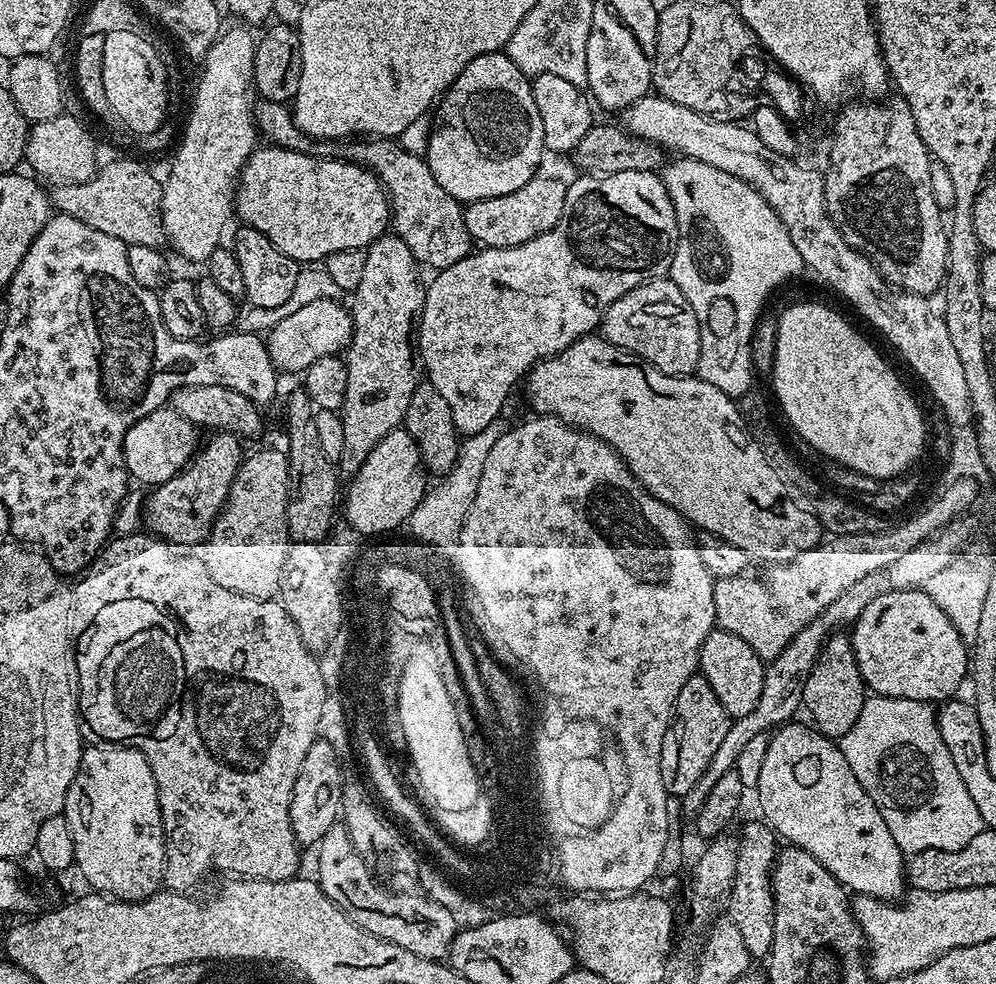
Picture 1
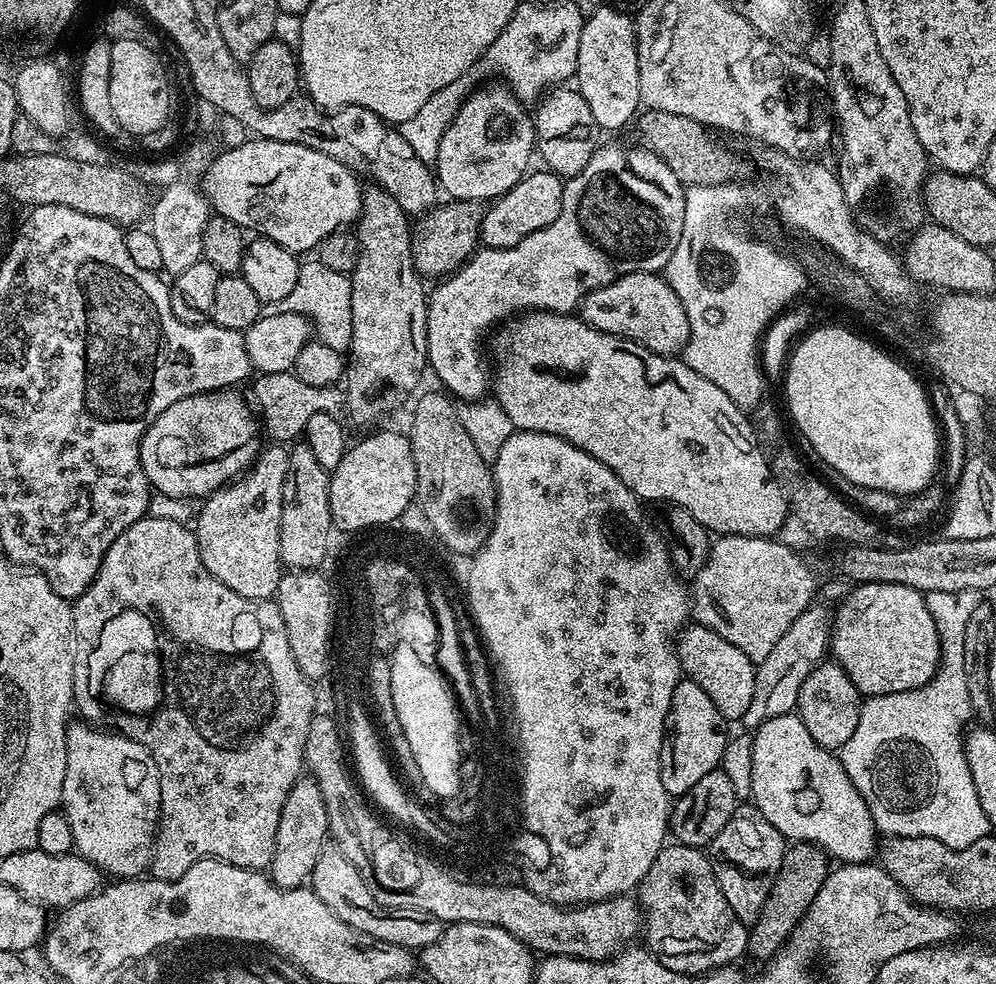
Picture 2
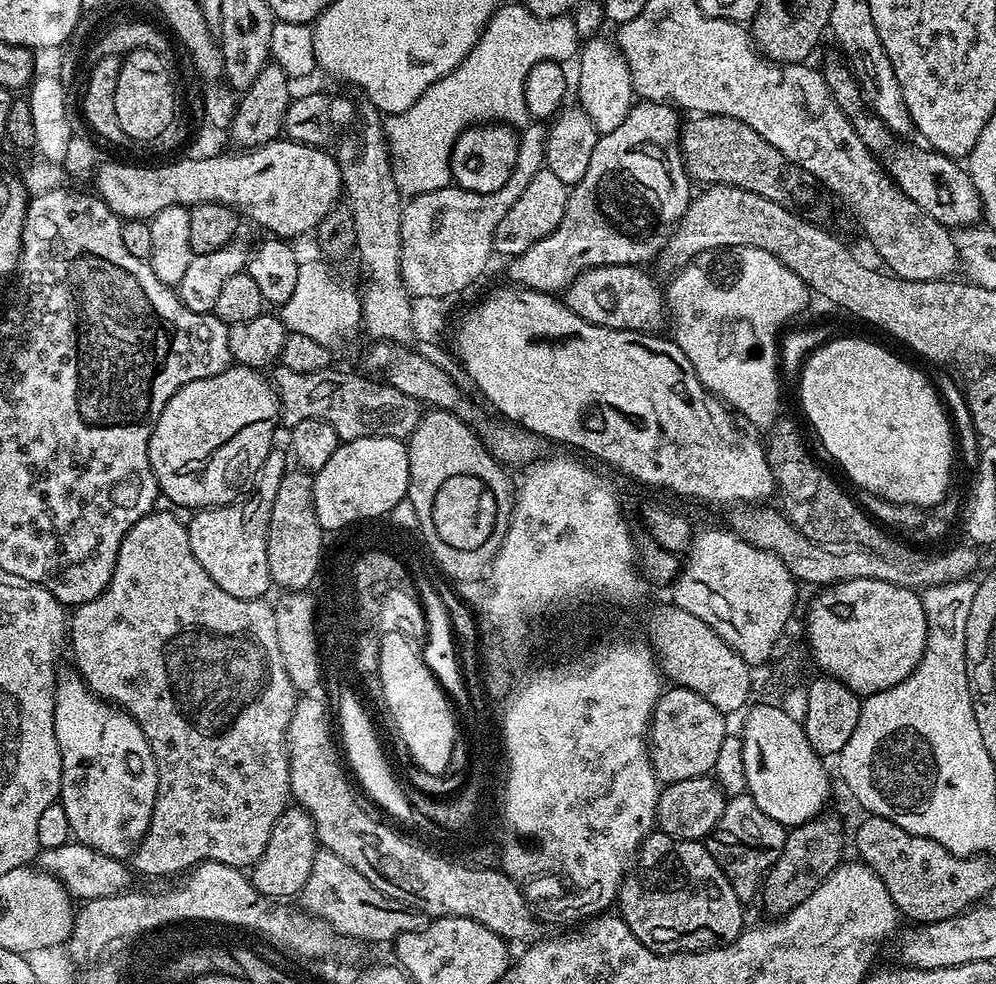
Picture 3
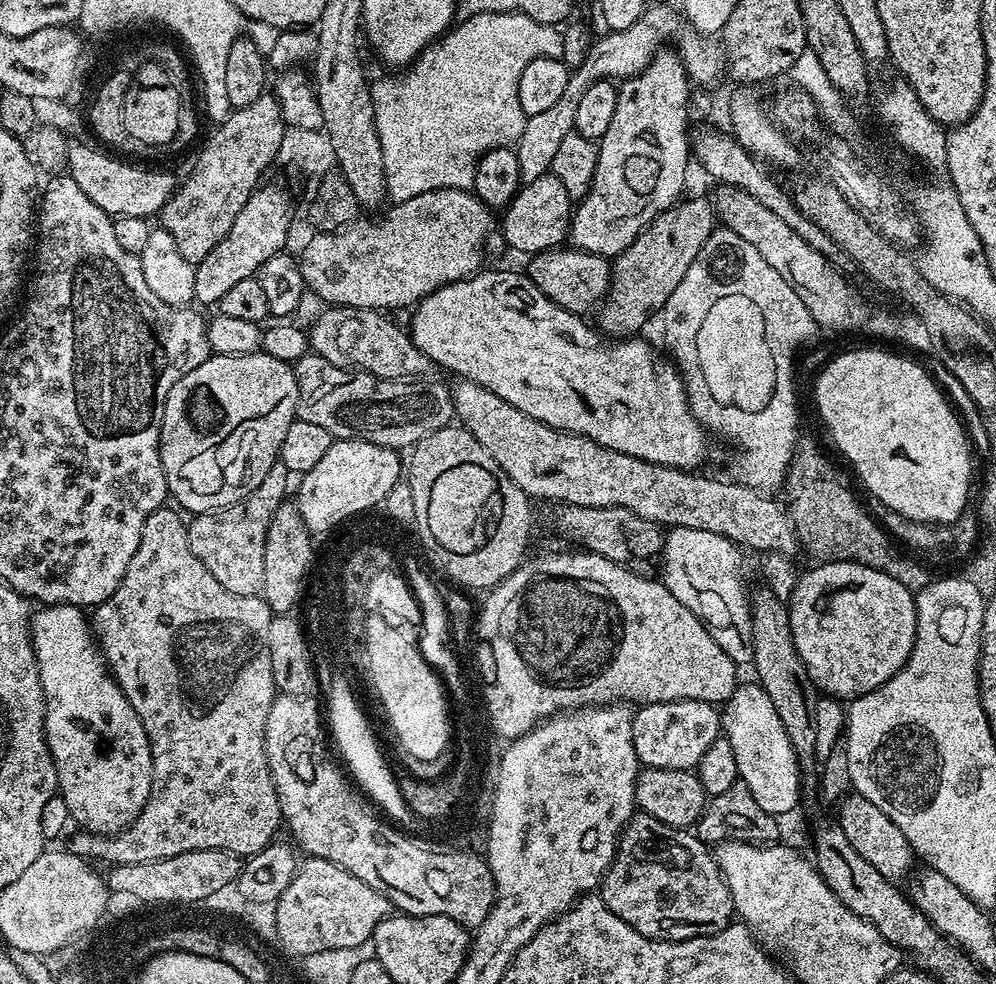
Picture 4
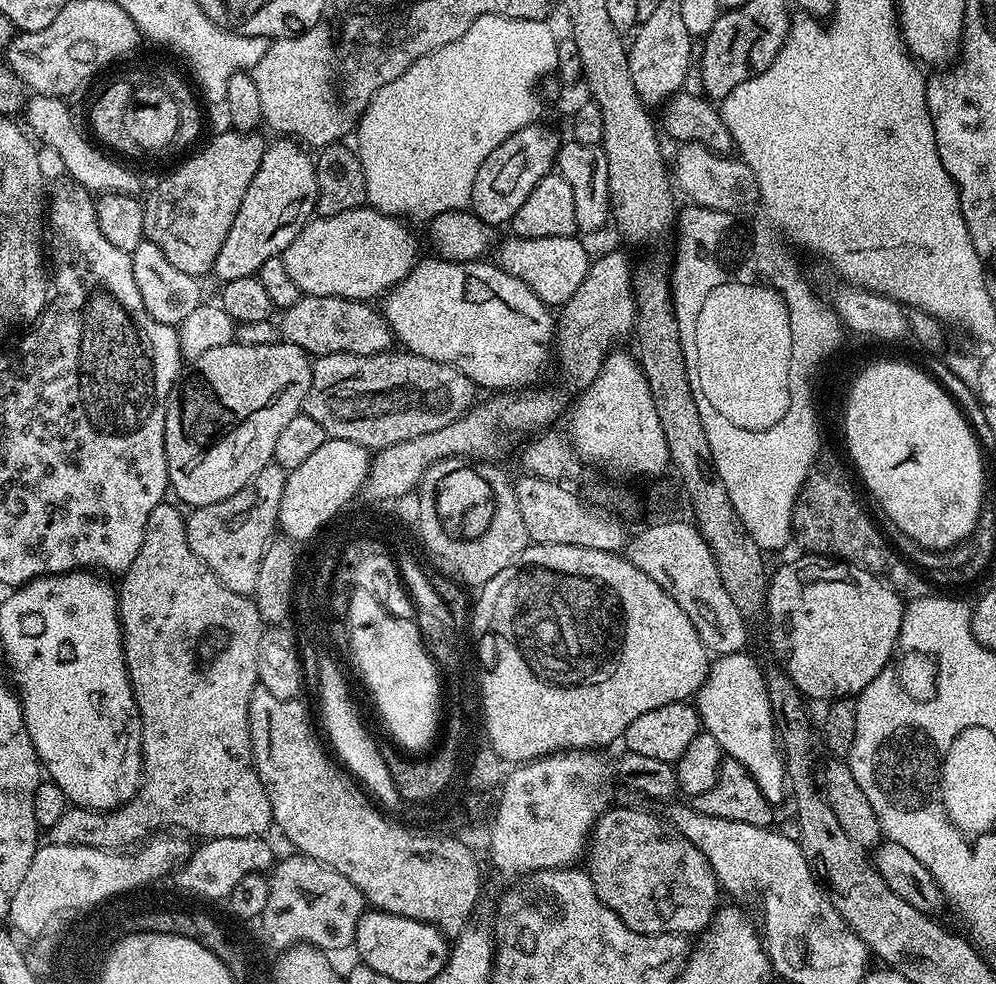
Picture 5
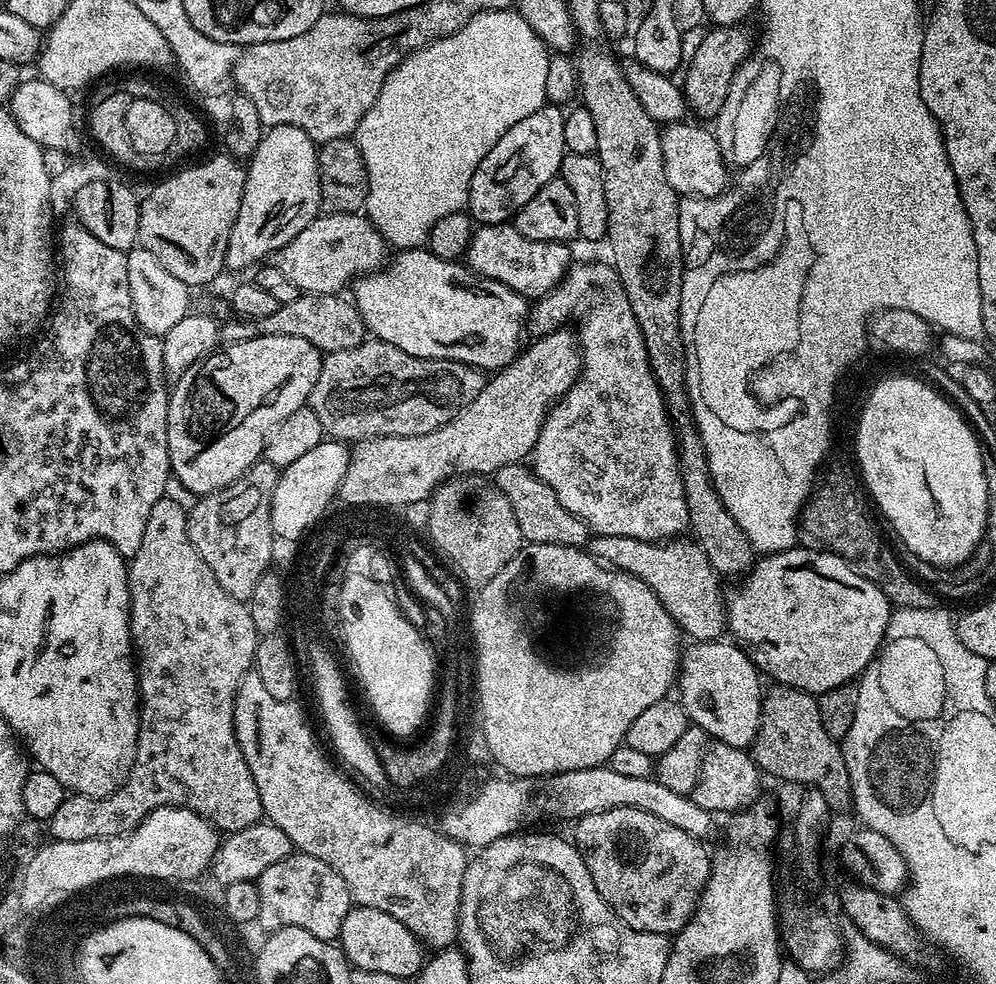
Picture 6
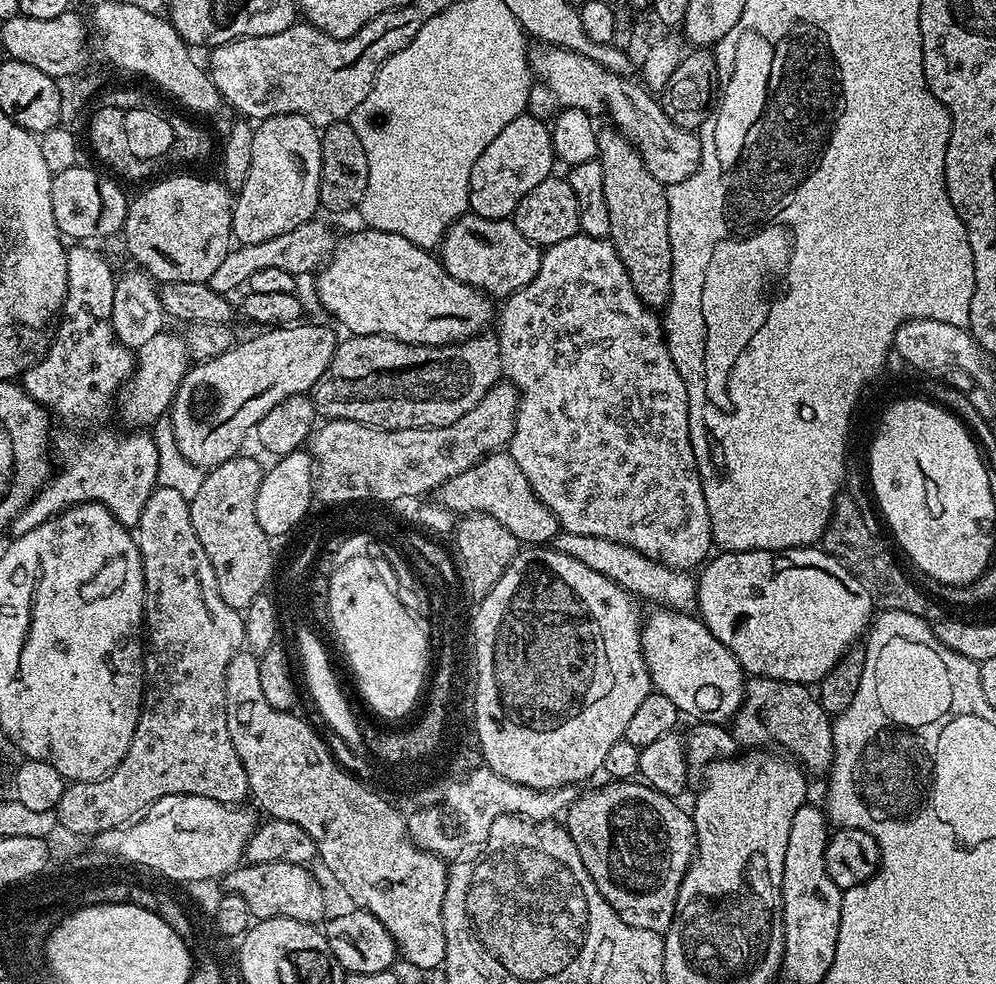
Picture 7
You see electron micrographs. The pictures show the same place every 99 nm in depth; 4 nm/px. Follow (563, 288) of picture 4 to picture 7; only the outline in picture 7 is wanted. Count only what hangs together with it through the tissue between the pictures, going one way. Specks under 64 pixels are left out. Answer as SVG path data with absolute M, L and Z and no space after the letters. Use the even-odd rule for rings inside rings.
M465 214L456 219L448 228L443 240L438 245L438 259L444 268L457 280L463 284L468 284L471 288L476 288L479 292L487 294L489 297L507 298L513 296L518 289L526 286L534 274L538 274L540 265L541 249L525 238L520 231L512 225L511 219L491 220L482 218L475 214Z

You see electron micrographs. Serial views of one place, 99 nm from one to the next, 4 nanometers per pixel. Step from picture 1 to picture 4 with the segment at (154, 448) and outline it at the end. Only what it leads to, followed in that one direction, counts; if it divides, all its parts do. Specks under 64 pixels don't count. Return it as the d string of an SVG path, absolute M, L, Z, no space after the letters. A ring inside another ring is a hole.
M263 350L250 354L238 354L237 356L222 356L213 354L209 356L202 366L194 366L190 374L182 374L174 386L170 386L170 394L166 394L166 402L162 410L162 422L160 423L160 457L162 458L162 470L166 474L166 486L168 495L173 496L193 514L202 512L214 512L229 508L231 504L237 504L239 500L245 500L253 490L270 474L270 466L278 463L282 438L286 438L286 430L297 419L296 407L298 406L298 382L296 381L295 367L287 360L279 360Z

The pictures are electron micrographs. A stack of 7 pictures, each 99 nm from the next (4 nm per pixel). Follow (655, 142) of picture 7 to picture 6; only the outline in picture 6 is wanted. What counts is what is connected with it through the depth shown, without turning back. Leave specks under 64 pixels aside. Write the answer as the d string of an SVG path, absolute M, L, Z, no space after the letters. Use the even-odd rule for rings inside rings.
M681 122L679 124L667 125L660 133L662 142L662 158L666 170L666 182L674 186L674 190L684 198L703 198L706 196L719 196L730 184L730 168L724 163L724 156L720 152L720 145L716 141L717 133L710 130L707 132L704 127L696 122Z

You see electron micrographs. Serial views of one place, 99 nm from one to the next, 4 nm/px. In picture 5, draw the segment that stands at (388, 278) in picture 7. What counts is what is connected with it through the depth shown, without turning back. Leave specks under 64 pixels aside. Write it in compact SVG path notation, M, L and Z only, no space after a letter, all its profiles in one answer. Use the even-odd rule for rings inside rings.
M424 258L417 259L416 264L413 268L409 271L408 274L401 281L399 281L396 285L394 285L391 289L389 289L386 295L383 297L382 302L384 302L384 308L382 307L382 315L385 320L388 322L388 327L392 329L393 337L397 341L400 340L405 349L407 351L413 352L416 356L421 356L422 358L430 358L431 360L437 360L438 362L442 362L443 364L453 364L456 369L459 370L462 374L466 374L466 378L470 378L473 384L476 385L477 389L484 390L484 388L496 388L492 390L520 390L523 389L525 386L532 386L537 383L536 380L540 376L540 371L543 370L544 367L548 364L548 356L550 360L550 353L553 351L554 348L554 316L551 312L549 305L543 304L542 301L538 298L538 294L534 294L534 290L530 290L530 286L526 286L526 282L522 282L518 278L514 278L514 274L506 274L501 270L495 263L489 262L477 262L475 260L472 261L446 261L439 258L431 258L432 260L424 260Z

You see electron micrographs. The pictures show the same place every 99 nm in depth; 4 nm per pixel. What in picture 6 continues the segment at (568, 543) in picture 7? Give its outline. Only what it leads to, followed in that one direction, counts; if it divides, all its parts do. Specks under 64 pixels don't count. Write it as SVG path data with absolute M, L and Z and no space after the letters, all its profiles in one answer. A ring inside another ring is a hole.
M622 534L593 535L586 551L601 564L628 572L646 582L662 602L662 606L679 625L681 633L692 635L693 641L718 640L726 632L725 597L720 596L720 584L700 545L688 538L673 538L663 542L642 538L622 538Z

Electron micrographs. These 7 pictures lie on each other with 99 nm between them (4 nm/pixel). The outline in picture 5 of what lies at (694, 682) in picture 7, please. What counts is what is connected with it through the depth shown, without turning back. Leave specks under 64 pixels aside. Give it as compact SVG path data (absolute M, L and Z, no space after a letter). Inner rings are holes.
M743 651L716 656L711 661L704 685L701 686L699 692L695 693L694 703L697 712L702 717L703 731L714 734L714 738L718 738L718 746L722 746L727 759L737 760L746 766L754 782L758 782L769 805L776 806L776 803L786 796L786 765L781 745L778 743L778 725L772 714L770 698L764 681L765 669L763 667L760 669L756 665L755 658L748 655L747 651Z

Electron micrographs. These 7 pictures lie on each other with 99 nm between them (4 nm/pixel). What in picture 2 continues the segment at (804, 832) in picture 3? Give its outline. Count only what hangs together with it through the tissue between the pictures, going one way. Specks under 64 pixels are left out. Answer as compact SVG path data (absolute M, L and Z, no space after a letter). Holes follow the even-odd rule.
M796 842L785 851L782 866L776 871L772 889L762 906L762 914L758 916L756 923L751 925L748 933L749 957L753 956L754 959L763 961L765 958L775 956L784 947L792 931L800 925L808 913L808 907L814 902L829 871L830 857L816 844Z

